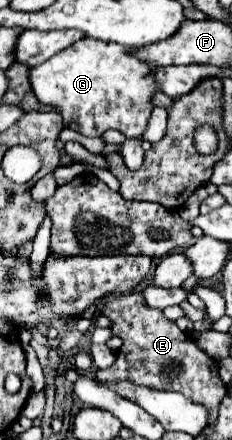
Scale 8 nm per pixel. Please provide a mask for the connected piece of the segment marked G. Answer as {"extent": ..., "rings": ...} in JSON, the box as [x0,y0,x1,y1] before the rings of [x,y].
{"extent":[29,38,159,140],"rings":[[[83,38],[47,62],[31,68],[29,78],[33,92],[39,102],[57,106],[65,126],[79,130],[83,136],[95,138],[115,128],[127,138],[141,140],[153,110],[151,98],[159,92],[159,86],[151,78],[153,66],[129,50],[129,46]]]}

